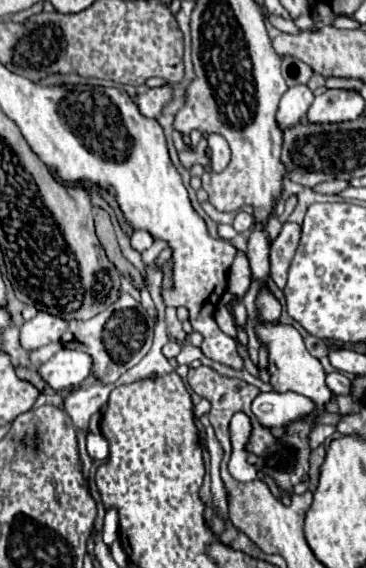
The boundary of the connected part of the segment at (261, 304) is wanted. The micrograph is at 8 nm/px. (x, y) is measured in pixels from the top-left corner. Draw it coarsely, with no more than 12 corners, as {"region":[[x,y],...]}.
{"region":[[268,289],[256,299],[258,317],[274,321],[280,317],[280,303]]}

